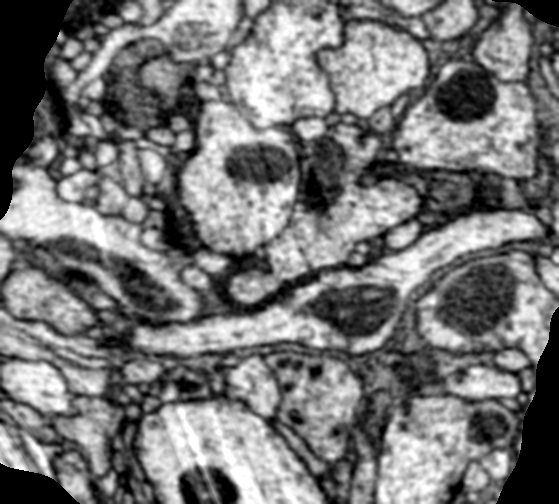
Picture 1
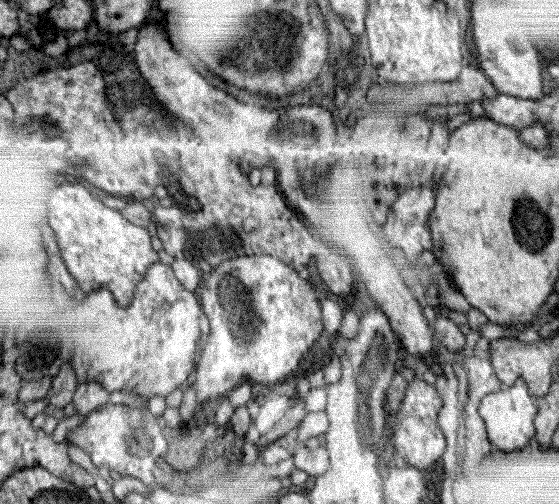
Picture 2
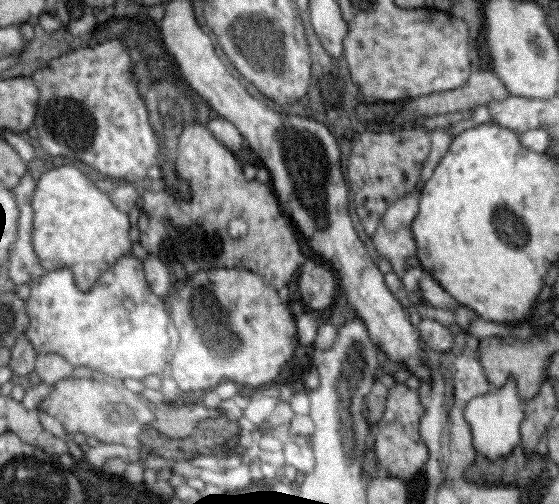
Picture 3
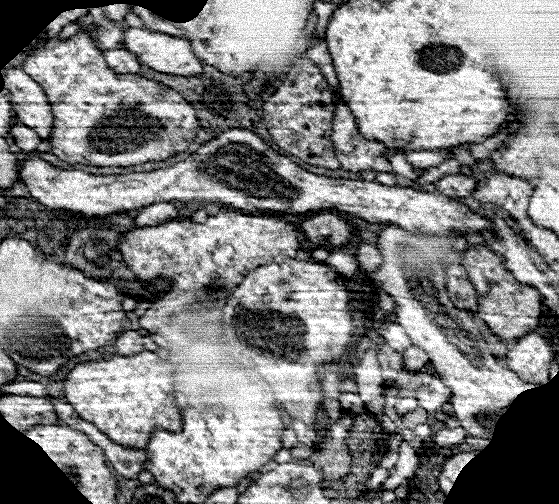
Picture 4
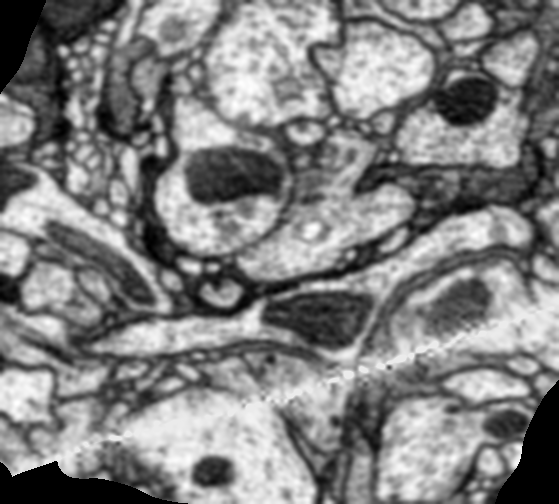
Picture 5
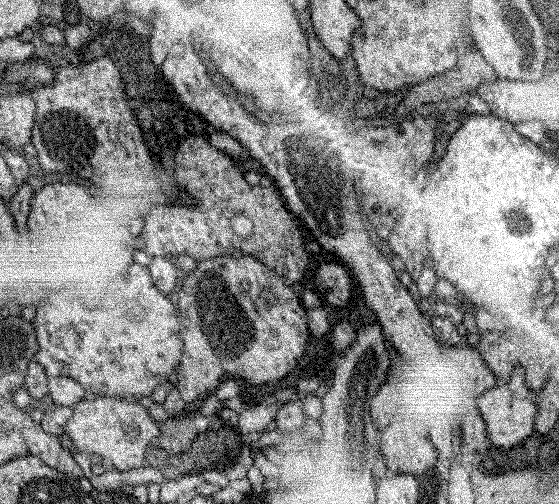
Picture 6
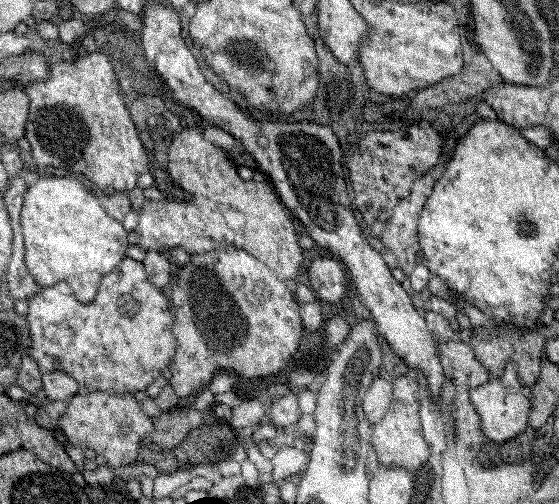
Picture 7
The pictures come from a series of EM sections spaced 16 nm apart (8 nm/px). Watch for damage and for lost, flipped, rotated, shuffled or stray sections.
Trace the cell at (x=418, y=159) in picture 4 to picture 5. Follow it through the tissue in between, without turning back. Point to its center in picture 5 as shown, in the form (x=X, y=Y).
(x=170, y=383)

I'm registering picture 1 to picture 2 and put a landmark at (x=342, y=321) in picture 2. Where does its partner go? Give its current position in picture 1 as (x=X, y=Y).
(x=203, y=271)

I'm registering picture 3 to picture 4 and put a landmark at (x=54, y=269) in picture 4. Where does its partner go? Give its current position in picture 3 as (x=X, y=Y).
(x=131, y=91)

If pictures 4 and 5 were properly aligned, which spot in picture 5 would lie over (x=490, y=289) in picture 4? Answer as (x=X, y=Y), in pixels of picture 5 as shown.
(x=71, y=296)

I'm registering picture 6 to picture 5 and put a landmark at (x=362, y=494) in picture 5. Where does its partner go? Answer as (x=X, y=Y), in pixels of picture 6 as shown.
(x=455, y=79)

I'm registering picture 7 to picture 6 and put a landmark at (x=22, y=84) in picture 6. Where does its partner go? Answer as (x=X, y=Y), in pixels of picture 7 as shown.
(x=16, y=79)

